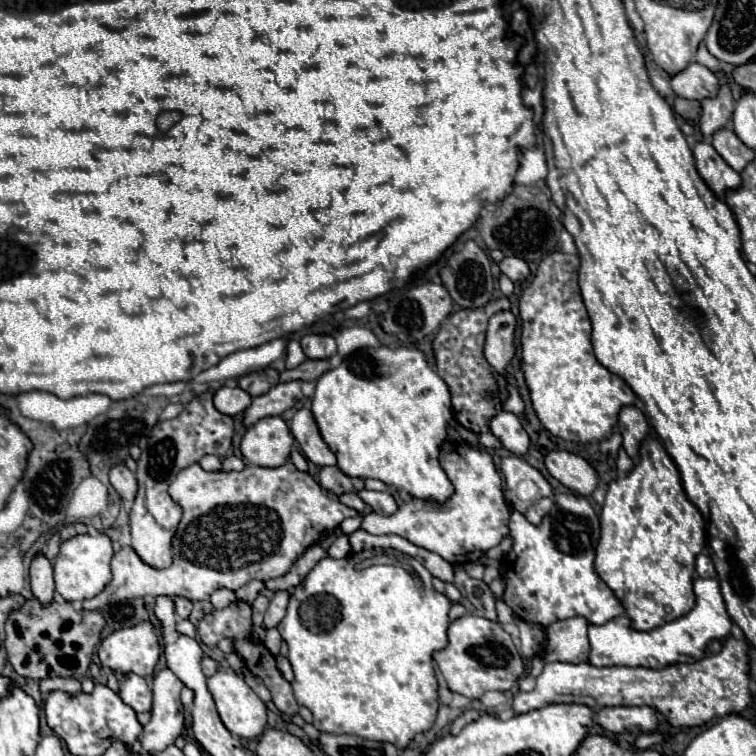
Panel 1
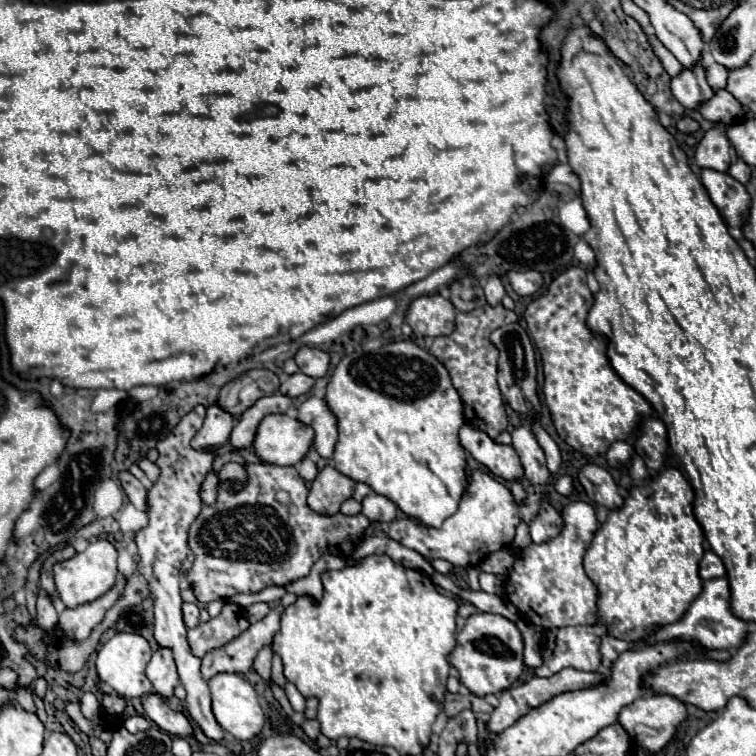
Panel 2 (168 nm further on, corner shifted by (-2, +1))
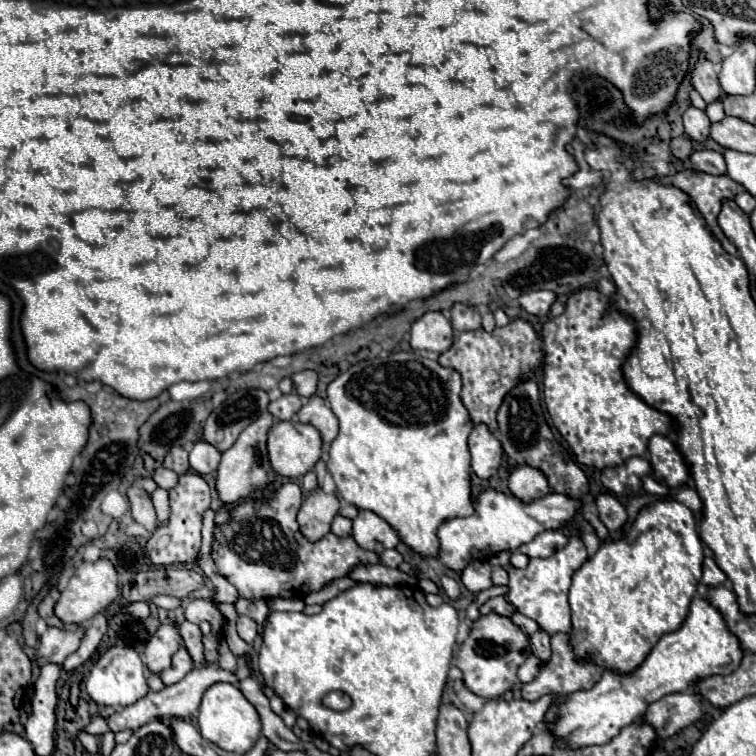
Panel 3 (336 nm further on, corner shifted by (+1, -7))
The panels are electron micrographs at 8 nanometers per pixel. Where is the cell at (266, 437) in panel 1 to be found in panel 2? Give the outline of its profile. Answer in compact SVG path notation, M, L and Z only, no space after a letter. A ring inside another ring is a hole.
M267 415L257 429L255 453L265 463L295 465L313 445L315 431L289 415Z

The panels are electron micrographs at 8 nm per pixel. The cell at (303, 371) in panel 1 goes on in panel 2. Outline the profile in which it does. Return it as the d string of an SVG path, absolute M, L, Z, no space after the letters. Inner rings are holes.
M295 373L291 375L281 387L279 387L279 393L281 395L287 395L291 399L297 399L299 395L305 395L311 387L315 385L315 379L313 377L307 377L303 373Z

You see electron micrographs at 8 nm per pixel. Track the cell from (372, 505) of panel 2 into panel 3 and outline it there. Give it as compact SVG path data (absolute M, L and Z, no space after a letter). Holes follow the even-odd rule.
M360 509L354 519L352 535L362 549L382 553L384 549L394 549L400 543L400 537L392 525L372 511Z

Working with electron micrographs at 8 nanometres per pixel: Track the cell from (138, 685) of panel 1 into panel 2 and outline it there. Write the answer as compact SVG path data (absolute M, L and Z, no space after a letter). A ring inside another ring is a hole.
M149 693L147 697L143 697L141 703L143 703L145 713L149 715L149 719L155 725L159 725L161 729L165 729L167 733L183 737L183 739L193 735L193 725L189 721L189 717L181 711L173 711L159 695Z

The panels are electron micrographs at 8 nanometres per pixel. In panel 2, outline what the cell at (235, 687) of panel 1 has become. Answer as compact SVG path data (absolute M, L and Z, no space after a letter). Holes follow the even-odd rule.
M217 673L213 679L209 679L209 691L211 691L211 707L217 723L223 731L231 733L239 741L249 741L255 735L261 733L265 725L265 713L259 703L259 695L255 689L237 673Z

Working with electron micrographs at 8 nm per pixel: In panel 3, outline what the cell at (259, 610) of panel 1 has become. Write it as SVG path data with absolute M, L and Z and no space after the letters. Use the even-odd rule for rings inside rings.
M246 615L238 617L236 629L238 629L238 635L240 635L246 643L250 643L250 645L252 645L252 641L254 641L256 635L258 635L258 625L256 625L256 621L254 621L252 617L246 617Z

